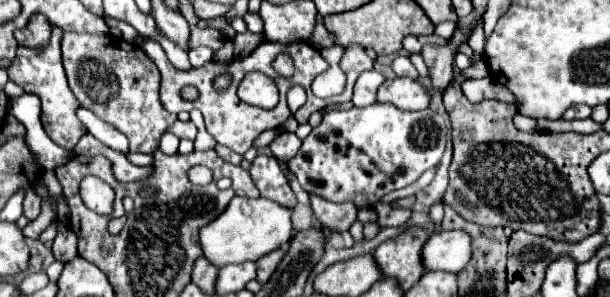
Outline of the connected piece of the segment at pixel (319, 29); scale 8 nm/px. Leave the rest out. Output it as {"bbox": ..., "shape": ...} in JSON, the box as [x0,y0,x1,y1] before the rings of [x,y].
{"bbox":[310,23,336,49],"shape":[[[316,23],[316,27],[314,27],[314,35],[312,35],[312,39],[310,39],[310,45],[314,47],[314,49],[324,49],[324,47],[330,47],[330,45],[334,45],[334,39],[336,37],[332,37],[330,35],[330,31],[322,25],[322,23]]]}

